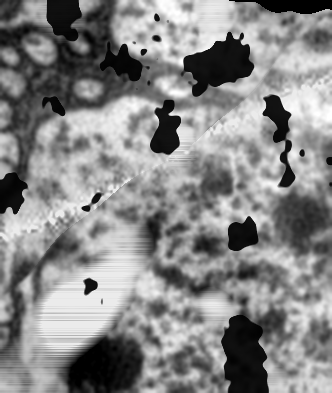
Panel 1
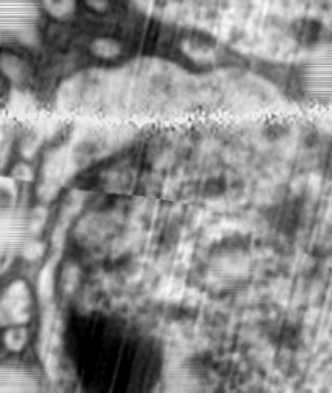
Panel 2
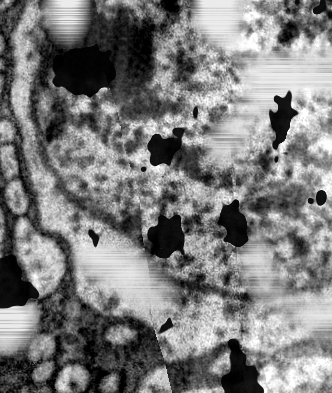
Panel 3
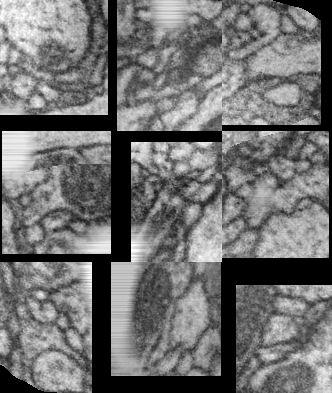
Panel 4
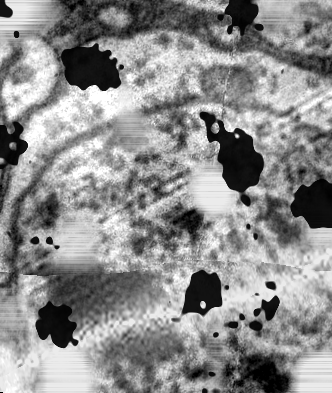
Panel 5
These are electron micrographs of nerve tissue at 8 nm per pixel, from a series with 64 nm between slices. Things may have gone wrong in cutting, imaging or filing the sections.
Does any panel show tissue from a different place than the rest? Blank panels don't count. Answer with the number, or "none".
4

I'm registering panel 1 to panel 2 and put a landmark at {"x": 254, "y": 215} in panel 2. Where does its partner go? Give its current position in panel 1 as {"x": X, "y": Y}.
{"x": 259, "y": 216}

